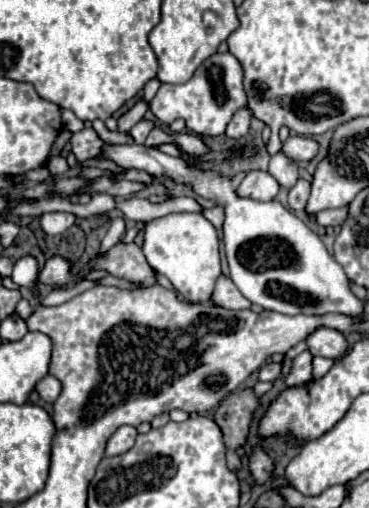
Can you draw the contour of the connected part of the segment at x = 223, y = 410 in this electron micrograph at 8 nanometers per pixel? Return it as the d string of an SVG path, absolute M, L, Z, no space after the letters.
M244 388L244 390L232 392L216 408L214 422L222 428L228 450L230 448L234 450L236 446L242 446L246 442L250 422L258 404L260 404L260 398L254 394L254 390Z

